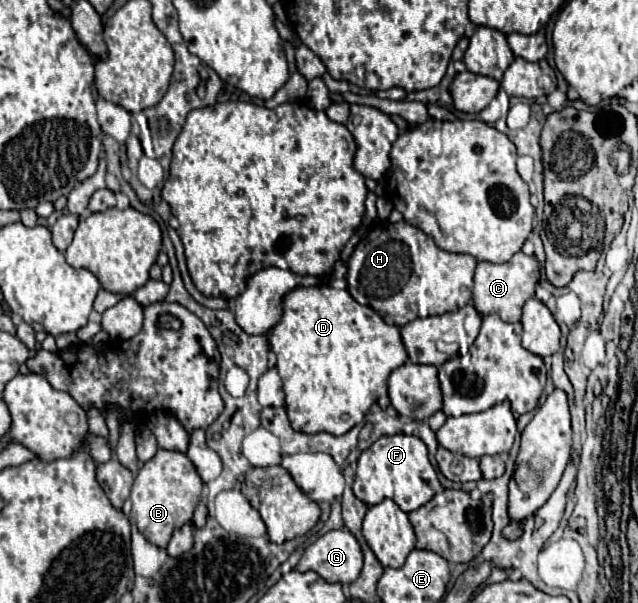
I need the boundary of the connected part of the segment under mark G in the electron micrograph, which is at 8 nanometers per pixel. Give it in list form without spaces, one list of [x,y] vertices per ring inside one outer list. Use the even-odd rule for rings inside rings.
[[[348,529],[328,531],[306,547],[298,571],[316,571],[326,581],[352,583],[362,571],[362,551]]]

